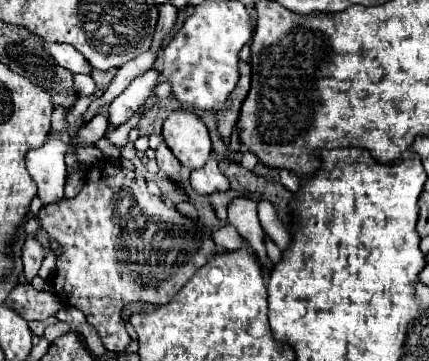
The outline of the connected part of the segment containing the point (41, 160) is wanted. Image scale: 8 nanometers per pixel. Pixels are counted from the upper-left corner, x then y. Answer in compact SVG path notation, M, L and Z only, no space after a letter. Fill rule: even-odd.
M48 139L42 147L30 149L26 153L28 173L36 181L36 185L38 185L38 197L44 203L56 203L56 201L60 201L64 197L64 183L66 183L66 163L64 163L64 157L66 157L68 149L70 149L68 143L64 143L60 139Z

